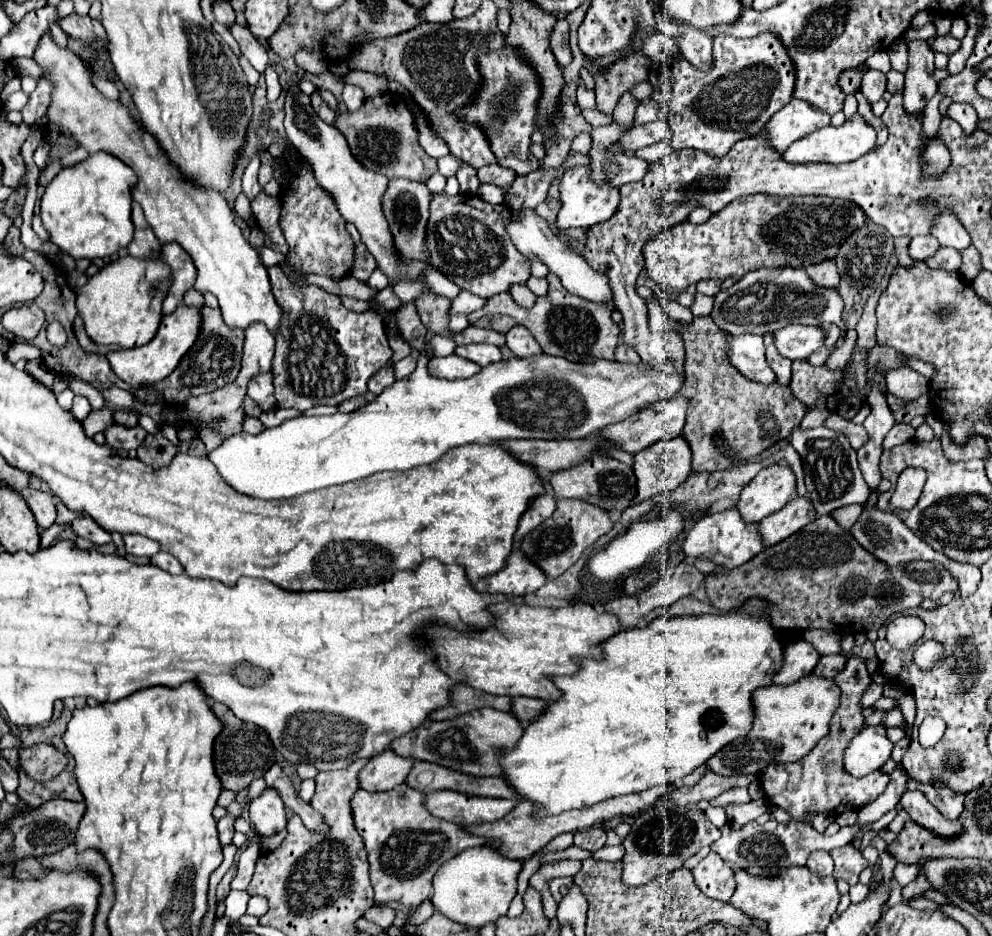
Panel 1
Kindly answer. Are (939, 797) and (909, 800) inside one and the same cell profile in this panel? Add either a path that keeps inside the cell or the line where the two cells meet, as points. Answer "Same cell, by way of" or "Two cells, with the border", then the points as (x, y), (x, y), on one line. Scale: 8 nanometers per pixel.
Two cells, with the border (911, 788), (924, 792), (927, 795), (927, 800), (947, 820), (958, 820)

